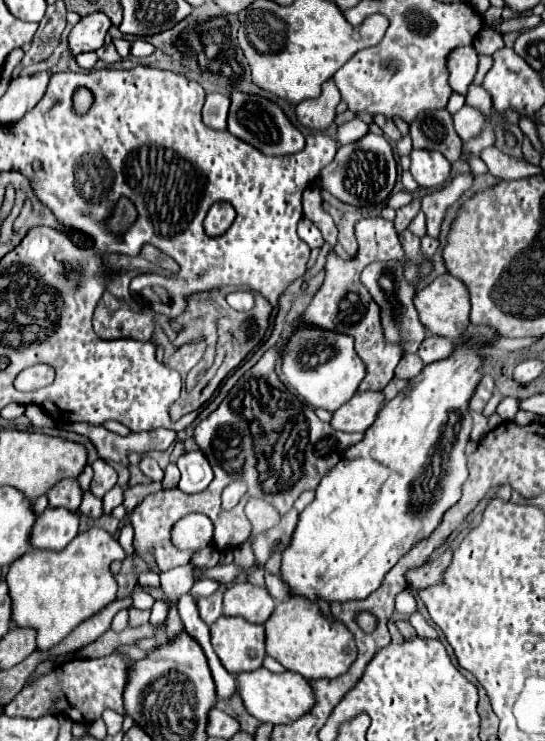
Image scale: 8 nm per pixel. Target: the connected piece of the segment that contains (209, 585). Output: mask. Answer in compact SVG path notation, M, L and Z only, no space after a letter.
M204 578L201 580L197 580L194 583L191 589L191 594L195 598L199 596L209 596L213 594L218 587L219 583L216 580L211 580L210 578Z

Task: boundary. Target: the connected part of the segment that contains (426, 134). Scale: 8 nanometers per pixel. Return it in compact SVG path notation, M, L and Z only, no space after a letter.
M447 110L421 112L409 124L409 136L415 148L439 150L449 162L455 162L461 156L461 138L453 128L453 120Z

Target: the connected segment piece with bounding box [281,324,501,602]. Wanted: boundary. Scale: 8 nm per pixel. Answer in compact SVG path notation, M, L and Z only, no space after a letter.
M469 326L467 332L463 334L461 342L455 344L455 352L451 352L451 356L431 362L427 364L419 376L411 378L409 384L389 402L383 404L383 408L379 410L377 420L371 424L371 428L365 432L363 440L353 444L345 456L339 460L339 464L335 468L331 468L329 474L325 474L325 478L321 480L321 484L317 486L317 498L299 514L299 524L297 524L297 532L293 534L293 540L289 544L289 548L285 548L283 552L283 560L281 560L281 578L289 584L291 594L303 594L309 600L315 602L317 596L321 596L323 600L331 602L331 600L363 600L365 596L369 596L373 590L377 590L383 582L383 576L389 572L389 568L393 568L393 564L397 564L397 560L417 542L427 538L433 528L439 524L441 516L445 514L445 510L449 510L459 498L461 498L461 486L467 480L467 466L465 466L465 446L469 442L469 434L471 434L471 416L469 416L469 400L473 398L481 378L483 378L483 368L487 362L485 350L491 348L491 344L495 340L499 340L501 336L491 328L491 326Z

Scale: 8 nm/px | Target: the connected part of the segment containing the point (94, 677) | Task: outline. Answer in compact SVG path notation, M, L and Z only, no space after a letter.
M111 654L103 658L93 660L69 660L61 666L57 666L51 674L41 676L31 686L23 688L11 704L4 707L4 714L10 717L39 718L43 714L61 712L69 716L73 722L93 722L101 718L101 712L105 708L113 708L115 712L123 714L123 688L125 688L125 676L129 670L129 660L121 654Z

